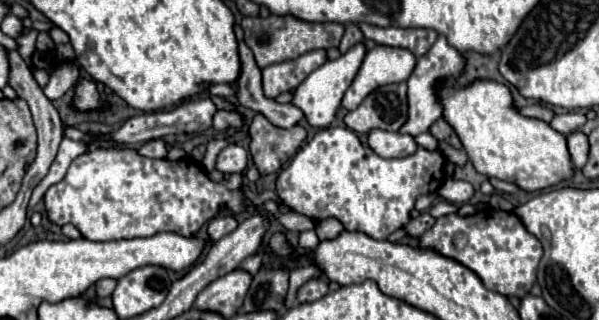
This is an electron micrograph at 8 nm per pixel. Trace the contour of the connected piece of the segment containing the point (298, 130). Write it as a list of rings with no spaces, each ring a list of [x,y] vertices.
[[[258,113],[250,123],[250,155],[260,175],[278,173],[296,155],[304,139],[306,129],[302,125],[280,129]]]

